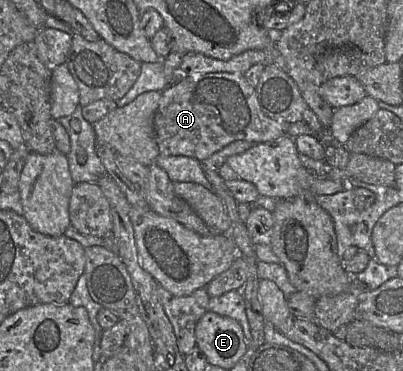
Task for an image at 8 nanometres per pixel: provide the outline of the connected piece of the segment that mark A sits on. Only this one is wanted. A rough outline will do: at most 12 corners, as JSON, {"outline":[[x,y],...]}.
{"outline":[[244,74],[162,91],[160,156],[200,162],[235,141],[289,136]]}

